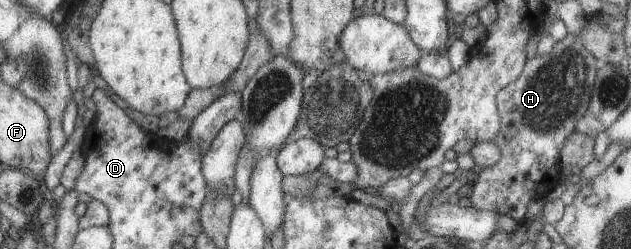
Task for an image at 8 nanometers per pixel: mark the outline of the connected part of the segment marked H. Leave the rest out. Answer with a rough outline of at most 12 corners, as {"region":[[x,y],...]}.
{"region":[[570,32],[496,97],[474,208],[522,222],[561,179],[596,57]]}

